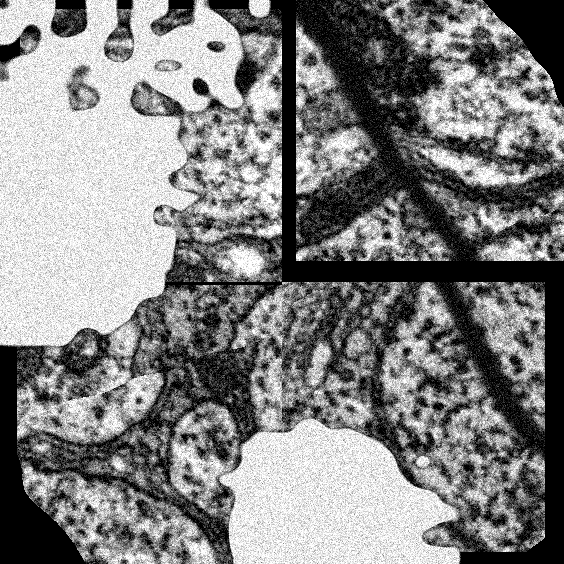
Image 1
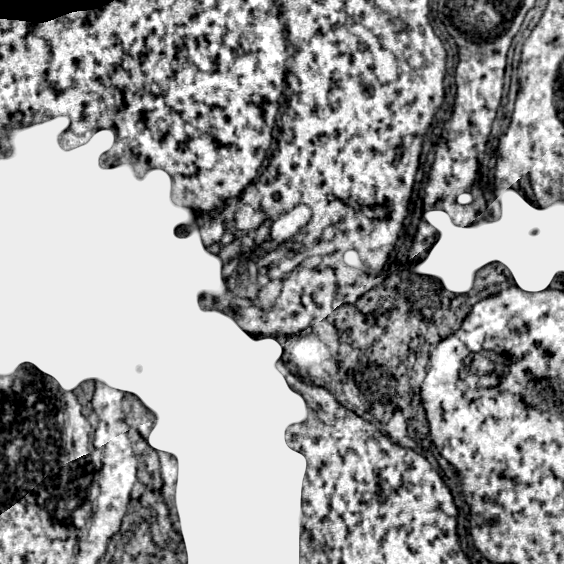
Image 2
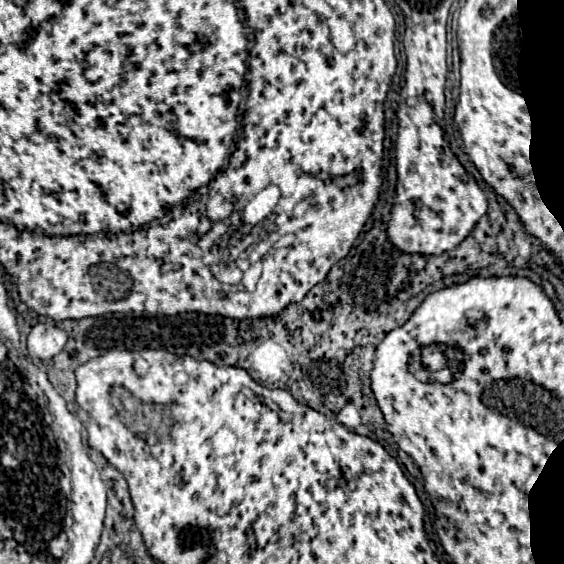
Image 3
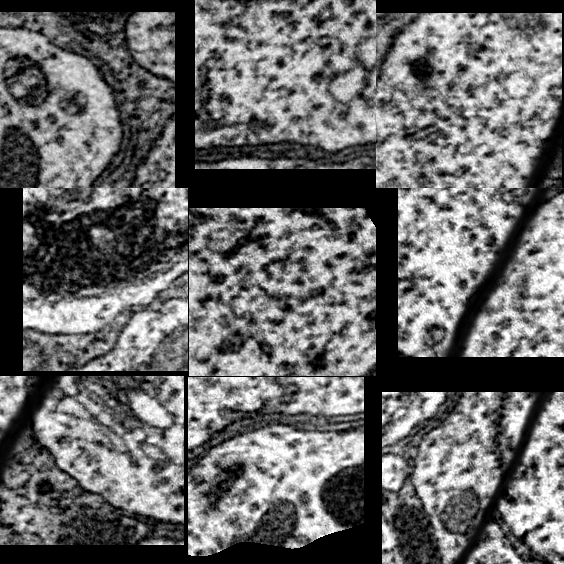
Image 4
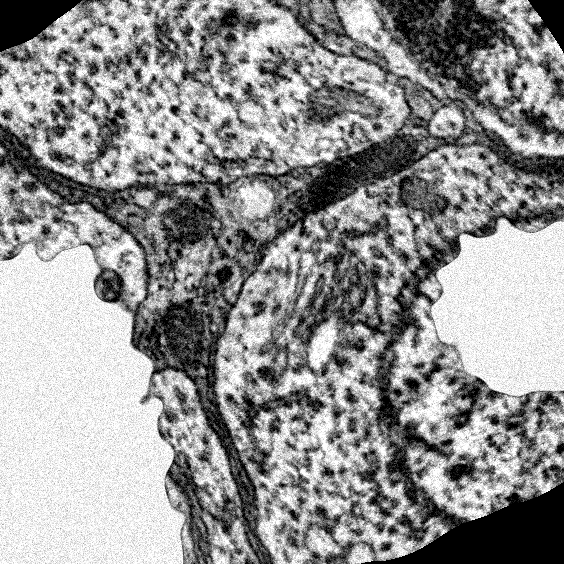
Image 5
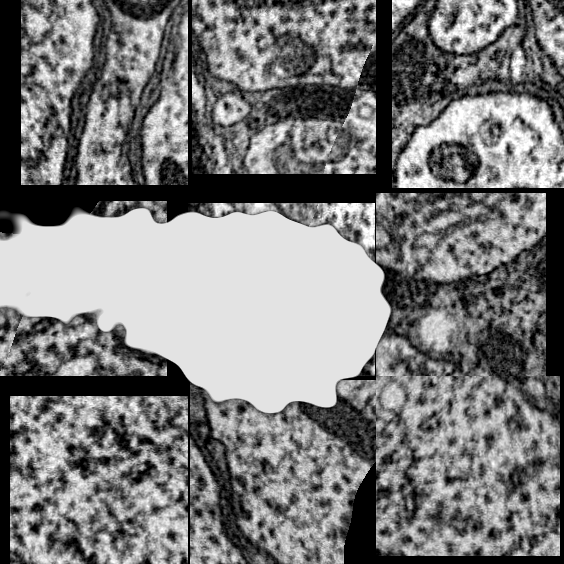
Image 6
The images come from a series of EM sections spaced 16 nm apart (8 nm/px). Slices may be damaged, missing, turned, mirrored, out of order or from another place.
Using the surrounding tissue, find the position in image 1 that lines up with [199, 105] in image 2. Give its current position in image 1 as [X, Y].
[470, 400]

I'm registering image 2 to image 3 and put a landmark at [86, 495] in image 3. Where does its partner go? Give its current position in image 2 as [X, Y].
[115, 468]

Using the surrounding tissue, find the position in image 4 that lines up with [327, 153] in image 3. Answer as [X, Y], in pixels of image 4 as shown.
[226, 93]

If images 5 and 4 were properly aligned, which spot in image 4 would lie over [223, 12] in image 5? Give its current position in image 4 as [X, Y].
[414, 72]

